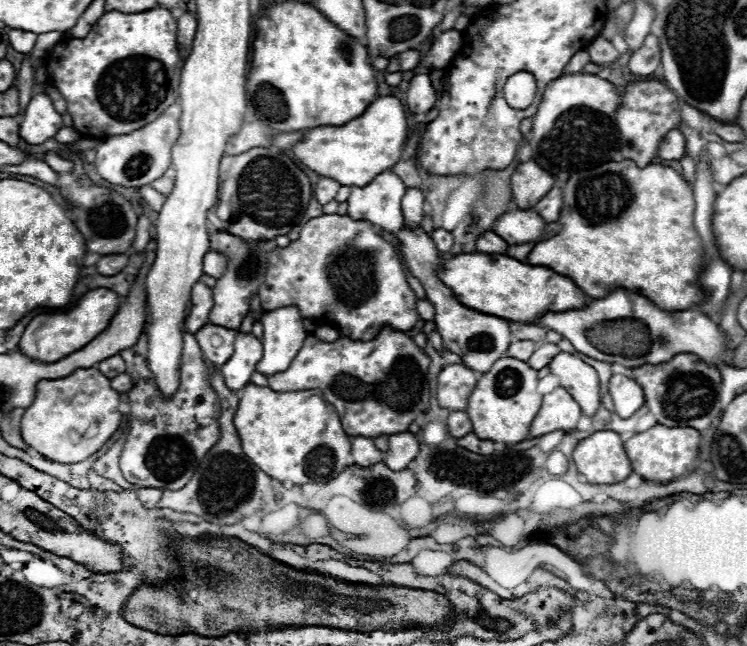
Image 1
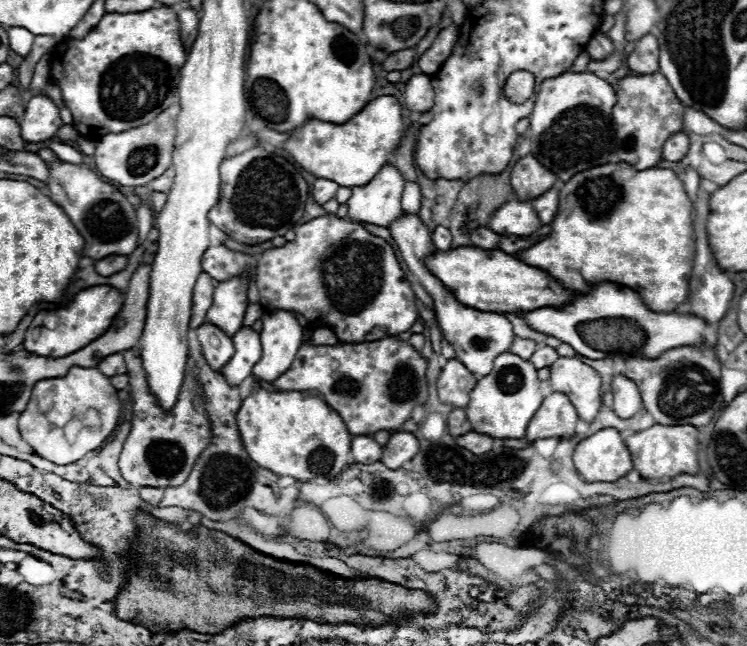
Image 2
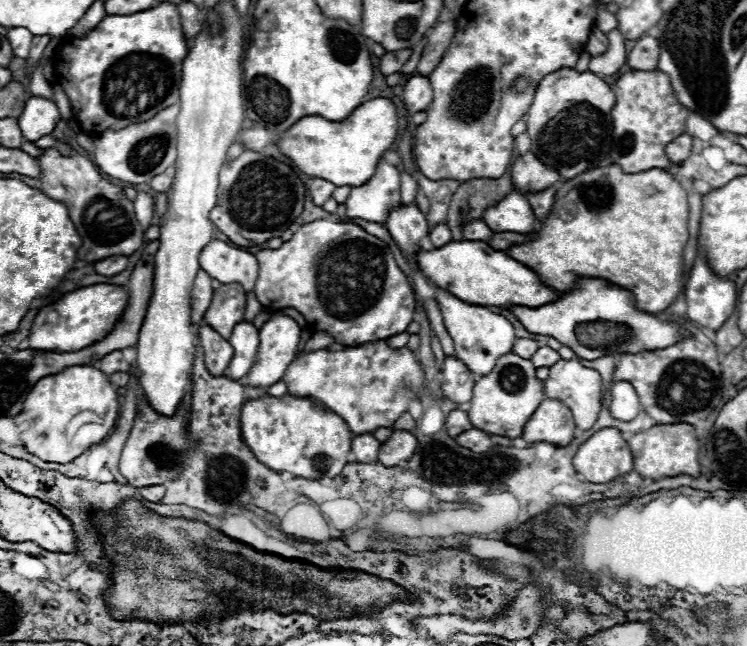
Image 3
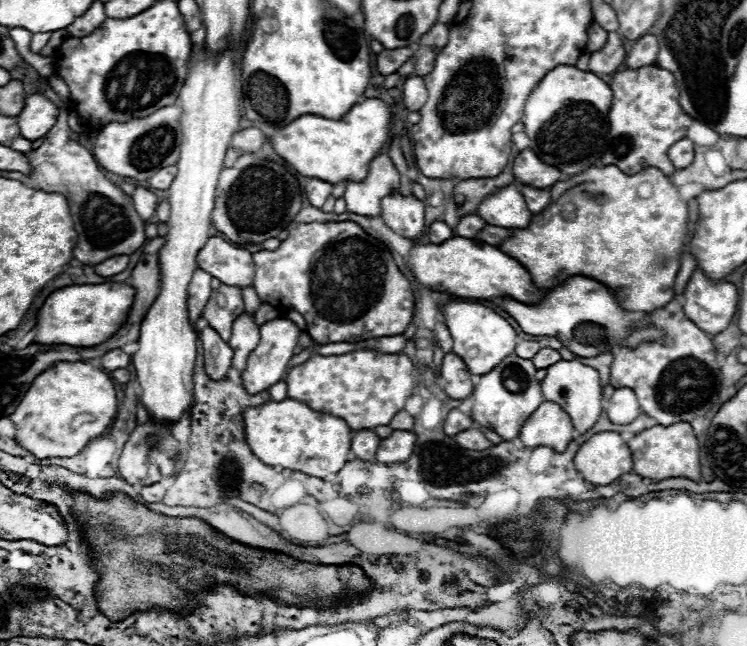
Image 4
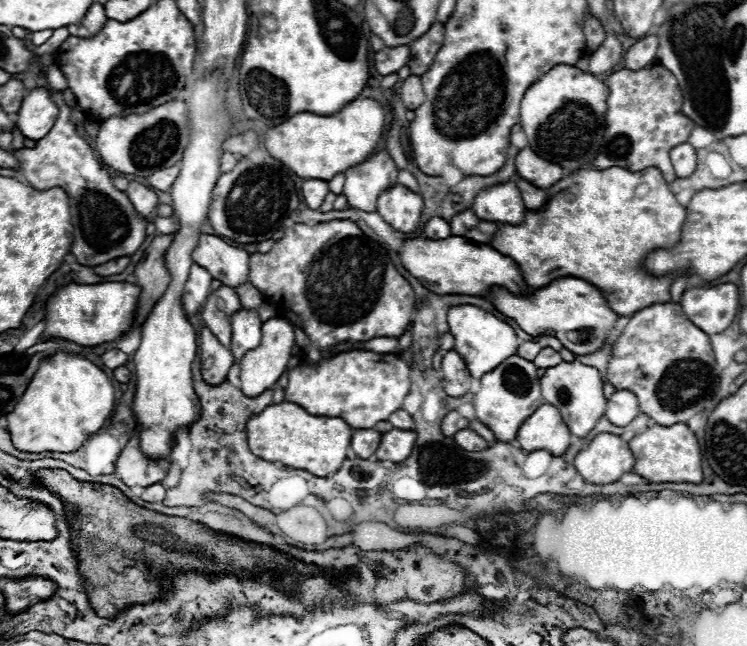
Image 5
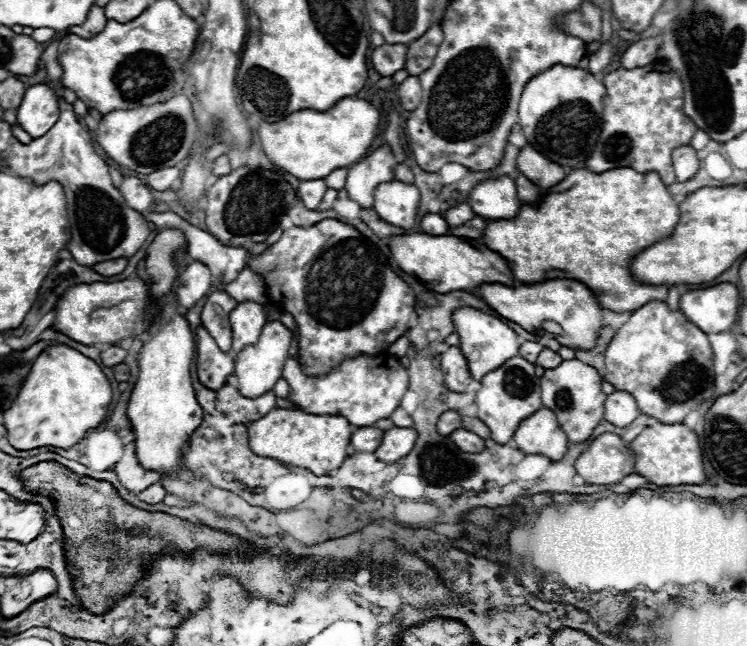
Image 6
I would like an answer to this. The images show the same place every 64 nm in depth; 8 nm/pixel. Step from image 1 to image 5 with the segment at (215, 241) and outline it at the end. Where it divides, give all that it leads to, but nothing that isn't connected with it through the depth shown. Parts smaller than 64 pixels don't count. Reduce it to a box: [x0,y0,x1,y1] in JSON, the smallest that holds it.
[202,286,242,346]

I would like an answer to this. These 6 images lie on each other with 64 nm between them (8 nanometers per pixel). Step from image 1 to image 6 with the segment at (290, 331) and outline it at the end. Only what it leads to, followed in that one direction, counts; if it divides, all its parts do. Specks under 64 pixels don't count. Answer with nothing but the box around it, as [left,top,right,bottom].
[234,322,290,398]

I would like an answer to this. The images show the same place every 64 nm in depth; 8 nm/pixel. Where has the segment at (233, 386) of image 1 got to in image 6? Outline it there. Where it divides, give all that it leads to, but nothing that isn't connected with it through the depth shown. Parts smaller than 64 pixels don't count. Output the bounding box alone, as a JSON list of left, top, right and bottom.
[230,302,266,352]

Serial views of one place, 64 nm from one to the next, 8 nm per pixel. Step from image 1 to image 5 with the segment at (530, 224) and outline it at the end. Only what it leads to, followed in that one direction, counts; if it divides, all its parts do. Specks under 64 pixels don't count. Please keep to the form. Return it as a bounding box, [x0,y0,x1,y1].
[472,182,526,224]

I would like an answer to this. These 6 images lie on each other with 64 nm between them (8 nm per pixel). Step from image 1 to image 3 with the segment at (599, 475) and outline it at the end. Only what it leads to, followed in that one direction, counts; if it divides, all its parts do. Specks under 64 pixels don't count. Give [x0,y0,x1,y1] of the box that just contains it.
[574,428,632,484]

